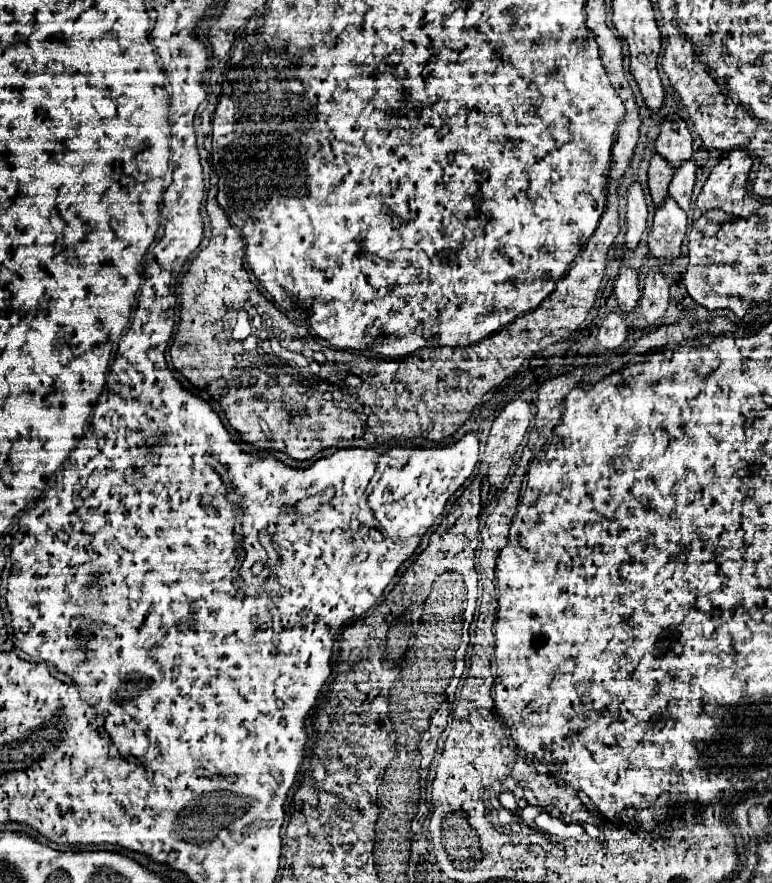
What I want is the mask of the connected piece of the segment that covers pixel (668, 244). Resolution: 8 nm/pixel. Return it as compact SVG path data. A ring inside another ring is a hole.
M668 196L666 202L656 208L652 232L648 234L650 254L658 260L674 260L682 254L682 242L688 228L686 212Z

